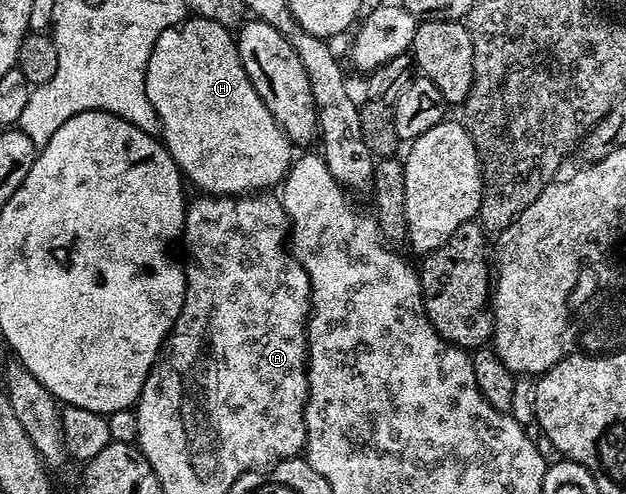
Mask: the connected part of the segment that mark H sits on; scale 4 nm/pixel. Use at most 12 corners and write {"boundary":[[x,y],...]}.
{"boundary":[[187,17],[145,93],[190,186],[278,188],[293,144],[232,32]]}

